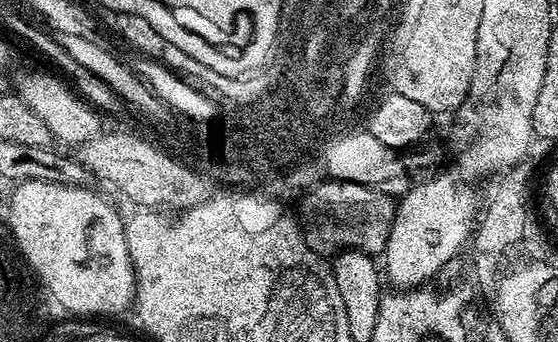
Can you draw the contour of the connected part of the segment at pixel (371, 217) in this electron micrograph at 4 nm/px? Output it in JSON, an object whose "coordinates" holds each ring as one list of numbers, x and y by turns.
{"coordinates":[[318,183,299,203,299,219,303,224,306,245,322,257,332,256,342,249,364,251,365,254,374,257,380,256,385,250,395,210,395,199,384,193,384,190,376,186,359,183]]}

